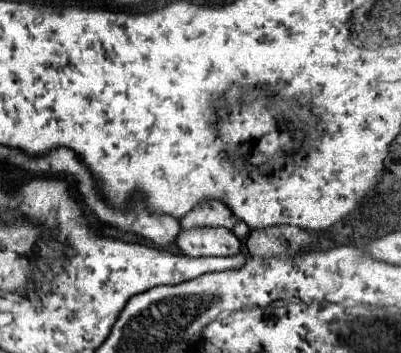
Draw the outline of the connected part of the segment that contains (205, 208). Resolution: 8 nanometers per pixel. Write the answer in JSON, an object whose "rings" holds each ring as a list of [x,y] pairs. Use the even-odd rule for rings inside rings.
{"rings":[[[207,202],[203,206],[199,206],[199,210],[191,210],[191,214],[187,214],[181,220],[181,228],[183,230],[191,230],[191,228],[227,228],[231,230],[239,240],[243,240],[251,230],[247,228],[245,222],[239,222],[231,210],[227,210],[227,206],[223,206],[221,202]]]}

